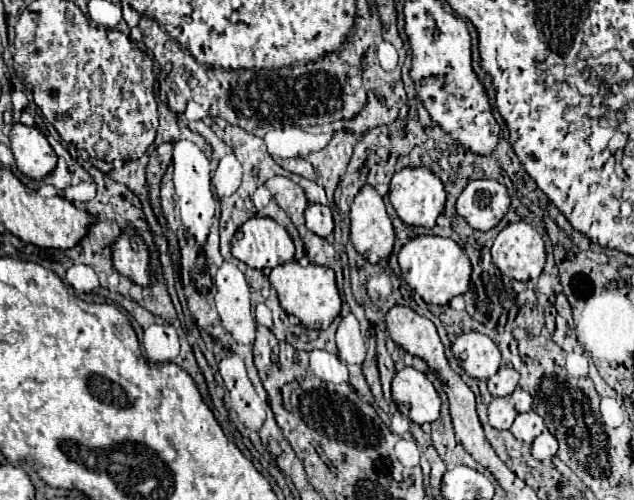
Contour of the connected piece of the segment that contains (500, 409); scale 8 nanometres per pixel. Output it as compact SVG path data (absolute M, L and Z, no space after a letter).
M494 398L488 406L488 422L496 430L508 430L516 416L518 412L514 412L514 404L510 404L510 398Z

